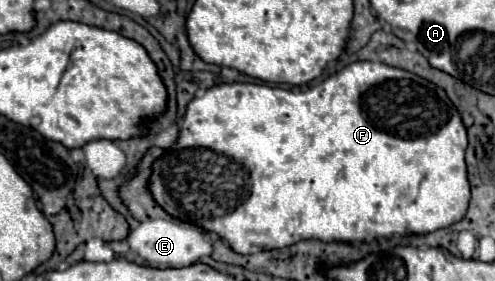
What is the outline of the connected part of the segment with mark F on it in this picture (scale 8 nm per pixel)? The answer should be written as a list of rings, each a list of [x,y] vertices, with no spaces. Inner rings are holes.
[[[356,61],[346,65],[342,71],[328,75],[318,85],[310,85],[302,91],[270,87],[262,83],[222,83],[210,87],[202,97],[194,97],[188,103],[176,143],[166,149],[164,155],[152,165],[148,191],[168,215],[180,221],[190,219],[194,221],[192,225],[216,233],[240,255],[250,255],[262,249],[282,249],[300,239],[370,241],[386,239],[394,233],[404,235],[408,229],[412,233],[432,233],[436,229],[454,225],[460,221],[460,217],[464,217],[464,209],[468,209],[468,175],[464,165],[466,145],[468,139],[460,121],[460,113],[456,113],[454,105],[448,101],[448,95],[440,87],[404,69],[396,69],[378,61]]]

